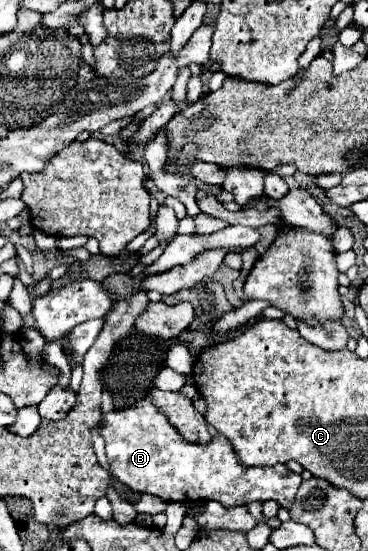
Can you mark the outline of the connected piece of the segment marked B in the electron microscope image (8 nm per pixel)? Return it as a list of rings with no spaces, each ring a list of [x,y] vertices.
[[[149,394],[129,408],[105,414],[97,428],[105,440],[109,466],[117,480],[133,492],[153,494],[165,502],[217,500],[225,508],[231,508],[245,506],[255,500],[275,500],[279,506],[289,508],[301,484],[301,476],[291,472],[285,464],[243,466],[229,440],[221,434],[205,446],[187,442],[169,424],[157,404],[153,404]]]

